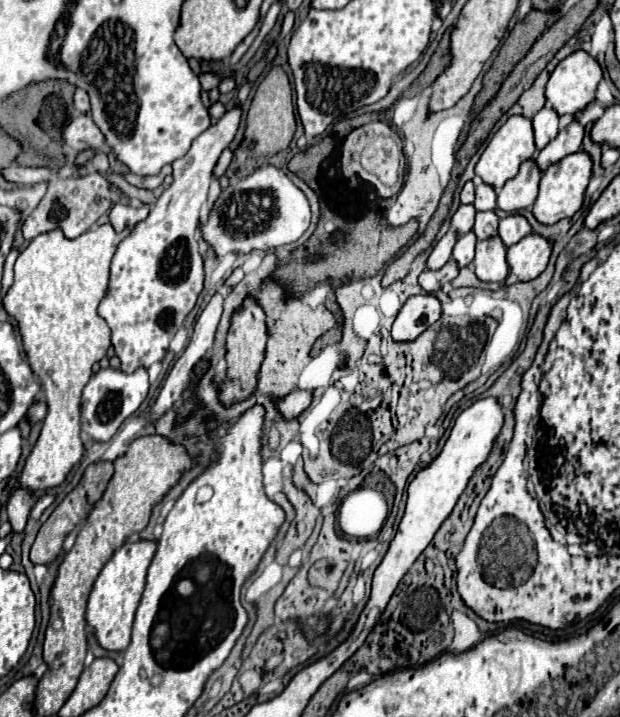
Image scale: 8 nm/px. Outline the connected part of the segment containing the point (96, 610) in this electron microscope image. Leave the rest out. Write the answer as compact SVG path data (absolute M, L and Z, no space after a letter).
M145 540L125 542L113 554L113 558L103 566L101 574L97 576L93 584L85 618L87 618L87 624L95 630L95 638L99 646L109 652L121 652L131 642L131 628L135 622L135 612L141 602L147 568L151 564L155 548L157 548L155 542L145 542Z

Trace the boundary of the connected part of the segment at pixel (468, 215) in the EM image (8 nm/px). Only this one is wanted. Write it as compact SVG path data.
M461 204L459 206L459 210L455 212L455 216L453 216L453 220L451 220L451 224L455 226L455 230L457 230L457 234L459 236L463 236L463 234L467 234L469 230L473 230L473 224L475 224L475 206L473 204Z

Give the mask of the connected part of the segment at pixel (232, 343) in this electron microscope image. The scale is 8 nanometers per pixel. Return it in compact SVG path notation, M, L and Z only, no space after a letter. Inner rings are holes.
M245 300L243 308L233 314L229 336L227 336L227 382L221 384L221 400L223 404L231 404L233 400L243 400L251 396L255 390L255 374L263 360L267 342L267 326L263 310L253 304L253 300Z

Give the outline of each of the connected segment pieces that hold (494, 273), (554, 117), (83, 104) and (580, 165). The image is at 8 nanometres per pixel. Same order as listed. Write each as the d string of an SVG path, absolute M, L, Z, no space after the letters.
M499 236L477 242L475 250L475 274L483 282L503 282L509 274L507 246Z
M547 102L535 116L533 116L533 130L535 130L535 146L543 150L559 132L559 114Z
M77 88L75 92L75 108L79 114L89 114L91 112L91 102L89 102L89 96L83 88Z
M583 150L565 156L557 164L551 164L543 172L543 178L541 178L539 196L537 196L535 206L533 206L535 218L543 224L555 224L563 218L571 218L583 206L583 198L585 198L585 190L587 190L587 184L591 180L591 174L593 174L593 160Z

